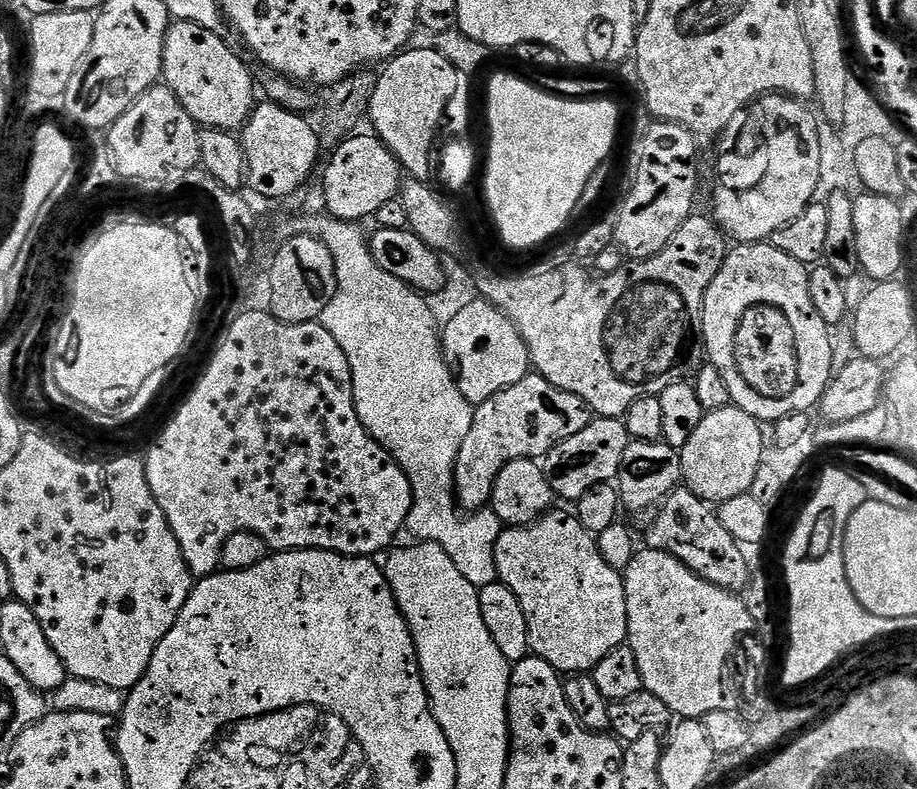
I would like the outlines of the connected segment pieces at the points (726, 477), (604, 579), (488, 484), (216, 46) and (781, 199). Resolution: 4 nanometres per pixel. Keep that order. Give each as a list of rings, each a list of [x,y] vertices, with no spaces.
[[[735,406],[705,414],[690,442],[679,449],[683,487],[693,492],[700,501],[708,503],[709,500],[712,506],[738,498],[738,494],[751,492],[754,474],[758,474],[760,465],[766,460],[766,432],[760,428],[763,428],[761,421]]]
[[[549,510],[532,524],[505,527],[494,550],[499,583],[514,590],[514,598],[526,614],[526,630],[531,655],[550,662],[561,674],[588,674],[619,644],[628,639],[626,590],[623,575],[602,558],[596,536],[582,526],[571,511]]]
[[[535,374],[524,376],[522,382],[514,382],[514,386],[494,394],[494,398],[475,405],[470,434],[466,434],[466,442],[462,442],[456,459],[454,491],[459,507],[483,509],[491,501],[494,482],[507,464],[515,460],[539,461],[550,449],[578,434],[578,430],[593,419],[593,413],[578,394],[558,390],[558,386]]]
[[[190,22],[173,23],[164,39],[163,83],[201,129],[243,129],[258,103],[258,88],[252,85],[251,70],[226,41],[224,36]]]
[[[810,126],[808,136],[800,136],[800,140],[788,135],[786,142],[781,142],[772,151],[772,170],[768,172],[768,180],[764,180],[756,192],[748,192],[748,196],[732,196],[732,192],[710,196],[711,219],[729,241],[736,244],[767,241],[775,232],[782,230],[782,226],[794,222],[794,218],[798,218],[798,214],[817,199],[816,191],[822,187],[820,133],[819,127]]]

